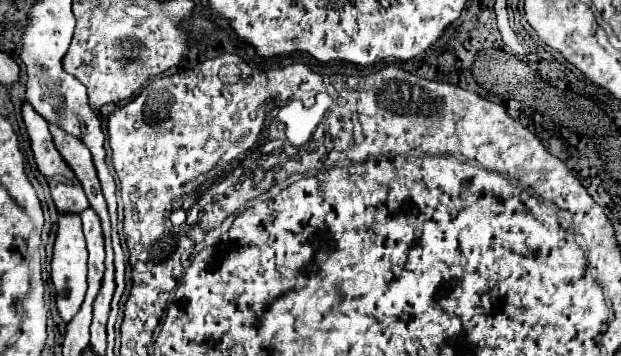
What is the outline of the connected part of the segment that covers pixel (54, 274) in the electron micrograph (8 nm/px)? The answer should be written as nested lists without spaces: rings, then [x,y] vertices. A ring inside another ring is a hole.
[[[61,212],[59,222],[57,222],[57,236],[53,242],[53,260],[51,260],[51,280],[55,284],[55,294],[57,294],[57,308],[59,314],[65,322],[69,322],[81,308],[85,290],[87,290],[87,248],[85,248],[85,238],[83,238],[83,228],[81,228],[81,218],[79,214],[71,212]]]

